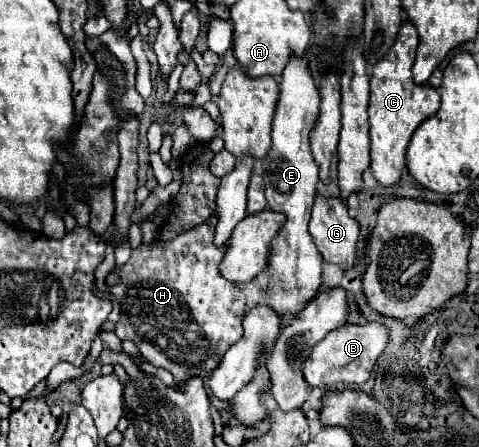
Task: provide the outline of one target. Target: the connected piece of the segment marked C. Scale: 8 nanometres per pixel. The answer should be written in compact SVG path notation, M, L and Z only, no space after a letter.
M403 22L397 42L387 52L381 64L375 64L371 78L371 98L369 98L369 136L371 136L371 170L381 186L393 186L401 180L405 168L405 150L415 128L431 118L439 110L439 92L427 84L417 86L413 82L413 62L419 38L413 24Z

